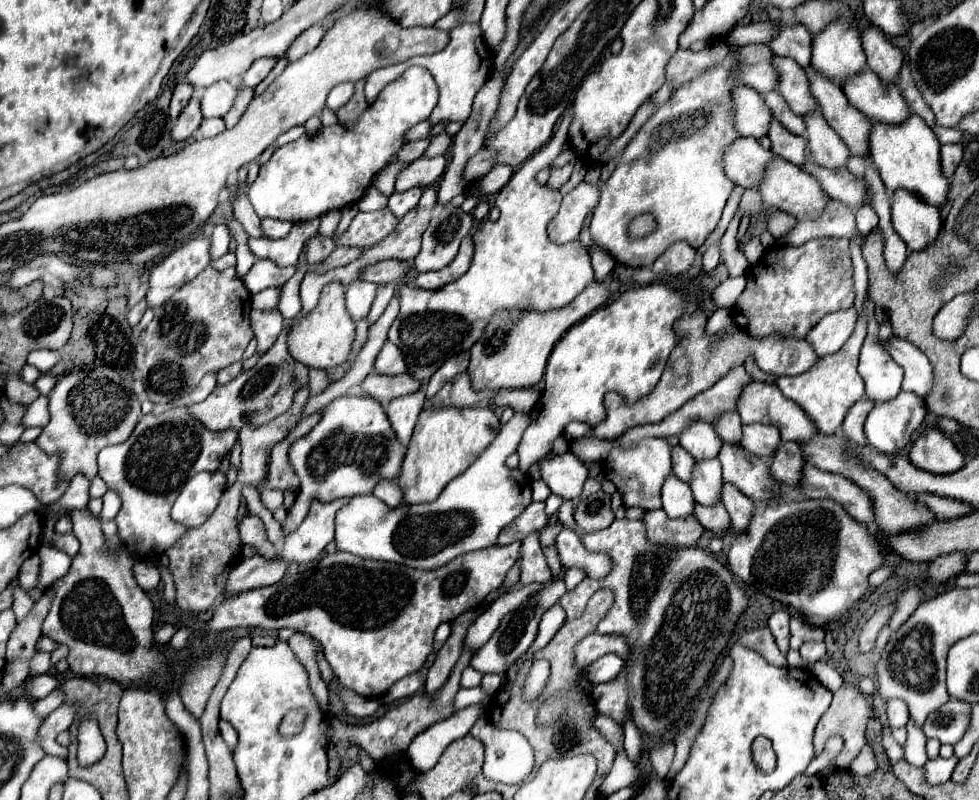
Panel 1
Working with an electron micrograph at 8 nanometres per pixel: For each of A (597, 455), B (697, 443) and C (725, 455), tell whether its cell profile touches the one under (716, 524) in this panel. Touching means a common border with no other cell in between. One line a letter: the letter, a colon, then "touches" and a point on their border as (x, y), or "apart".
A: apart
B: apart
C: apart

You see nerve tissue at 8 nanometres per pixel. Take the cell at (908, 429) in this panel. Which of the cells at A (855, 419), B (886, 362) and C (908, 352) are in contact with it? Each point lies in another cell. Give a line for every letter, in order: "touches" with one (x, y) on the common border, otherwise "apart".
A: touches (864, 423)
B: touches (888, 399)
C: touches (913, 393)

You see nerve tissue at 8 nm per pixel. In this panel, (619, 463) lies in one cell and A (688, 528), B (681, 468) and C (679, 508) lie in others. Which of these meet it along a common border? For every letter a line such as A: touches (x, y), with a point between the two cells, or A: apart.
A: touches (653, 509)
B: touches (671, 461)
C: touches (661, 488)

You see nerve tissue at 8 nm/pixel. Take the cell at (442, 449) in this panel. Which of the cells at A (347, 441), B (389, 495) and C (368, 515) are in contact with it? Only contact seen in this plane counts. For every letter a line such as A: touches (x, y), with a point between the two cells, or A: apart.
A: touches (402, 461)
B: touches (401, 487)
C: touches (456, 475)

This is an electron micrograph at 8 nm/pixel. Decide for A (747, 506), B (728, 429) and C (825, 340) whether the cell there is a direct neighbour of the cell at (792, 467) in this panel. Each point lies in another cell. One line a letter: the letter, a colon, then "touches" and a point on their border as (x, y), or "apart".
A: apart
B: apart
C: apart

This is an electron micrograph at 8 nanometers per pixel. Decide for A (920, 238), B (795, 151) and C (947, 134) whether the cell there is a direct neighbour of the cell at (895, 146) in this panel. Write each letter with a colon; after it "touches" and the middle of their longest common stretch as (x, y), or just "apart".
A: touches (916, 196)
B: apart
C: touches (935, 136)

